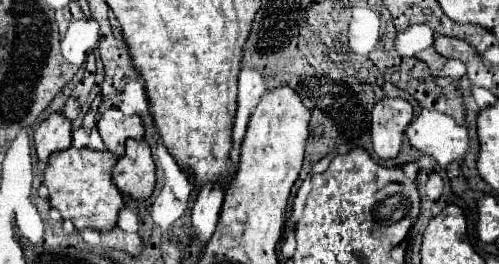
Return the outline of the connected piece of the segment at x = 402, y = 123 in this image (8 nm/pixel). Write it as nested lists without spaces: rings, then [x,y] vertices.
[[[383,98],[371,112],[373,150],[381,160],[391,160],[399,154],[403,130],[413,120],[413,108],[401,98]]]

